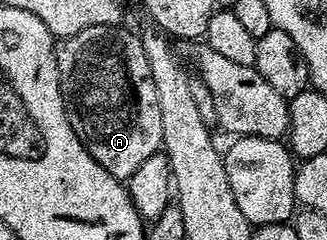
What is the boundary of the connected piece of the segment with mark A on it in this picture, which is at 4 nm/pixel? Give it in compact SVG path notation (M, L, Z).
M121 25L93 26L57 43L54 55L62 99L86 150L116 179L128 180L162 147L160 96L139 35Z

